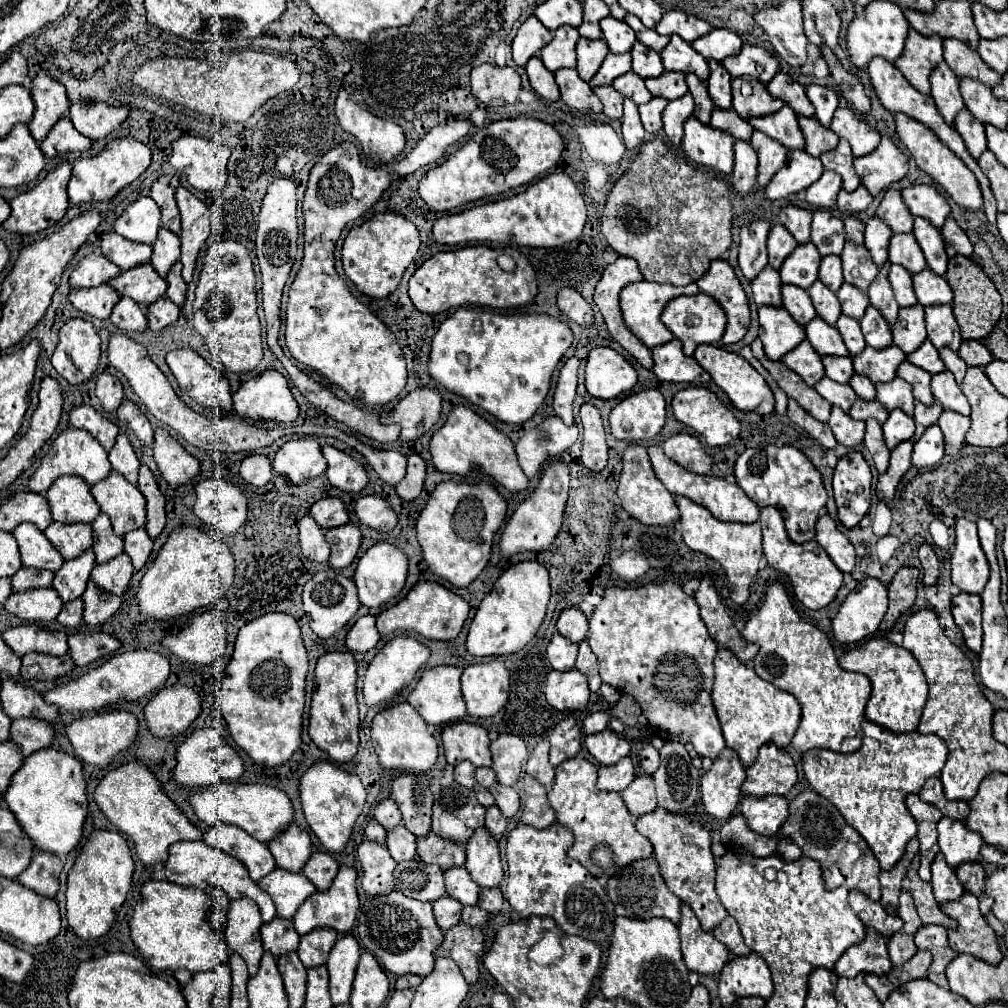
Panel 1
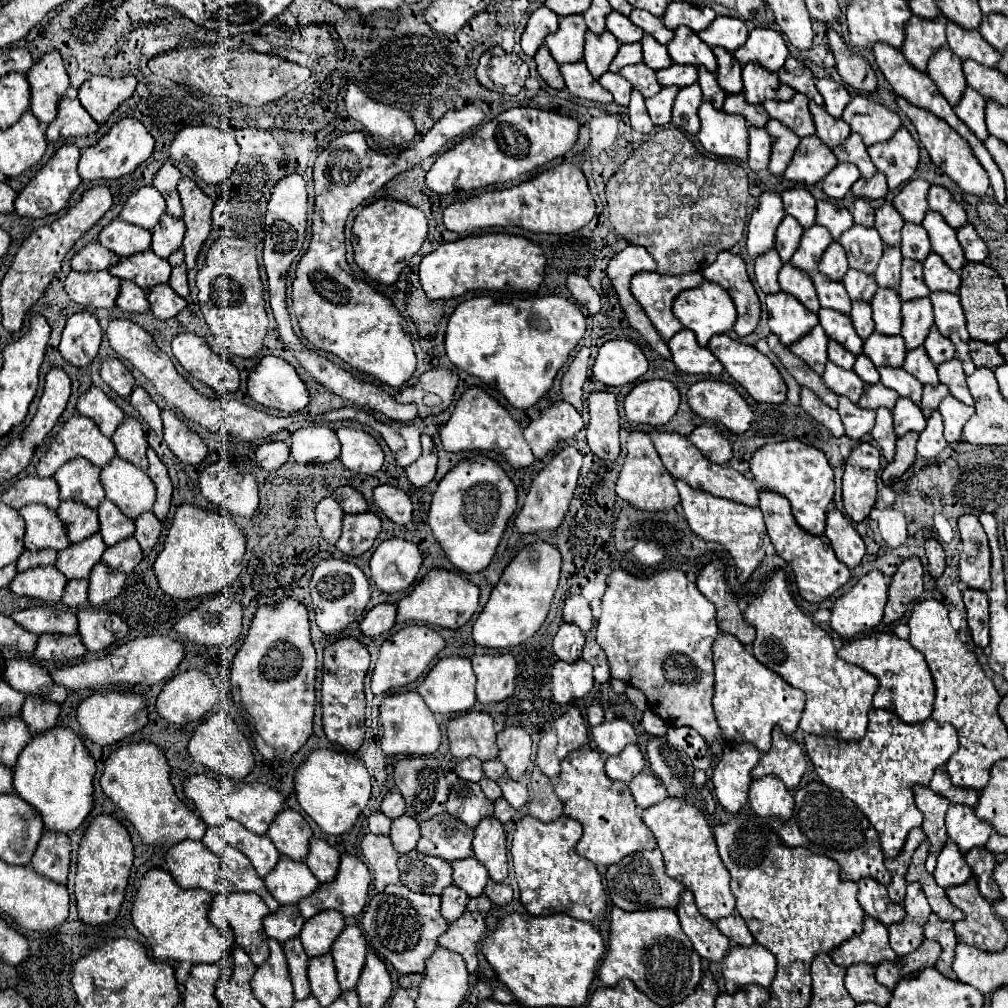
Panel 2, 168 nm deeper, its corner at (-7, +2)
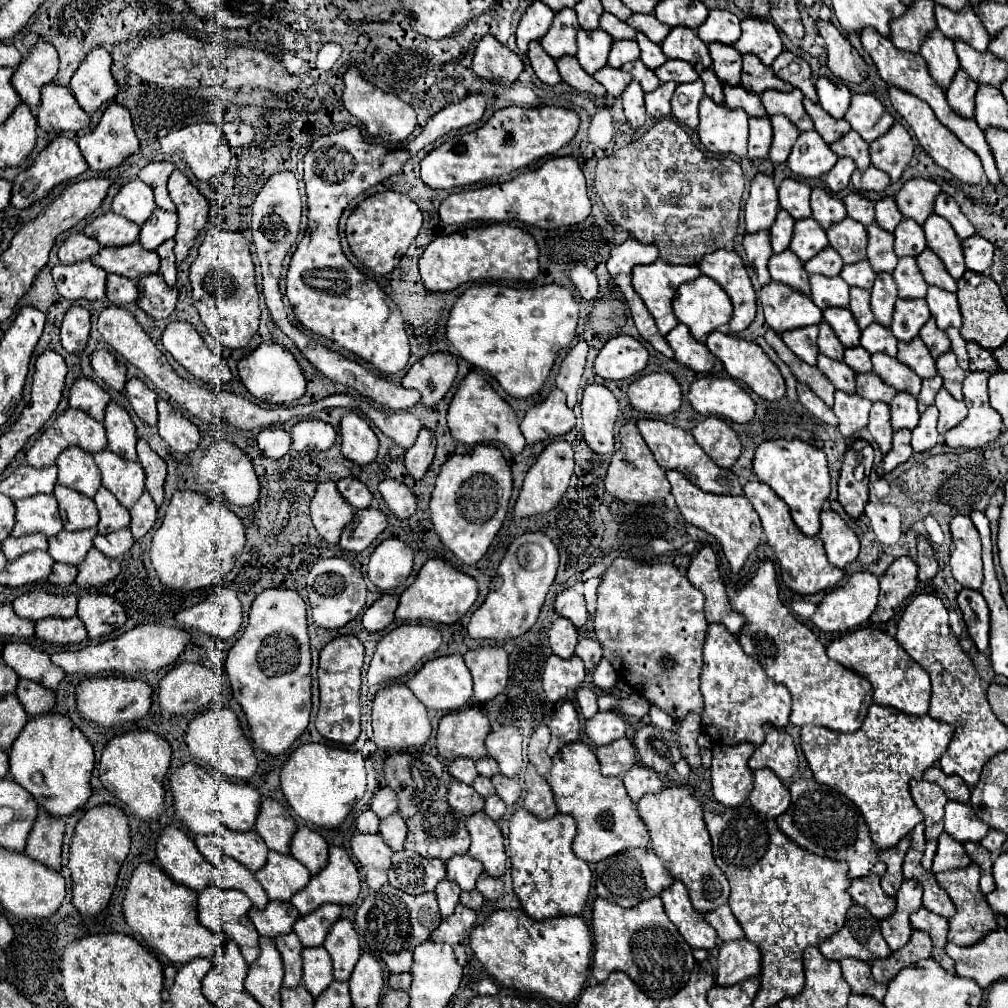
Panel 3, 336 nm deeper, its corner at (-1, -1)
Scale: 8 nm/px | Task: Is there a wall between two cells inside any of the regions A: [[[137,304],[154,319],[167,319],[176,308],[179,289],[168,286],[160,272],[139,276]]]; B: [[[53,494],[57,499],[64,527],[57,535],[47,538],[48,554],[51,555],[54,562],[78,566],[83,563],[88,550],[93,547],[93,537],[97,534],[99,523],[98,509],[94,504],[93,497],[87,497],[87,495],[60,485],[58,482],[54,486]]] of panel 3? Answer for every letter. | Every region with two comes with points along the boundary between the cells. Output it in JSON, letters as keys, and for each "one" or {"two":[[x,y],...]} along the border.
{"A":"one","B":{"two":[[62,528],[68,530],[80,530],[88,527],[96,528]]}}

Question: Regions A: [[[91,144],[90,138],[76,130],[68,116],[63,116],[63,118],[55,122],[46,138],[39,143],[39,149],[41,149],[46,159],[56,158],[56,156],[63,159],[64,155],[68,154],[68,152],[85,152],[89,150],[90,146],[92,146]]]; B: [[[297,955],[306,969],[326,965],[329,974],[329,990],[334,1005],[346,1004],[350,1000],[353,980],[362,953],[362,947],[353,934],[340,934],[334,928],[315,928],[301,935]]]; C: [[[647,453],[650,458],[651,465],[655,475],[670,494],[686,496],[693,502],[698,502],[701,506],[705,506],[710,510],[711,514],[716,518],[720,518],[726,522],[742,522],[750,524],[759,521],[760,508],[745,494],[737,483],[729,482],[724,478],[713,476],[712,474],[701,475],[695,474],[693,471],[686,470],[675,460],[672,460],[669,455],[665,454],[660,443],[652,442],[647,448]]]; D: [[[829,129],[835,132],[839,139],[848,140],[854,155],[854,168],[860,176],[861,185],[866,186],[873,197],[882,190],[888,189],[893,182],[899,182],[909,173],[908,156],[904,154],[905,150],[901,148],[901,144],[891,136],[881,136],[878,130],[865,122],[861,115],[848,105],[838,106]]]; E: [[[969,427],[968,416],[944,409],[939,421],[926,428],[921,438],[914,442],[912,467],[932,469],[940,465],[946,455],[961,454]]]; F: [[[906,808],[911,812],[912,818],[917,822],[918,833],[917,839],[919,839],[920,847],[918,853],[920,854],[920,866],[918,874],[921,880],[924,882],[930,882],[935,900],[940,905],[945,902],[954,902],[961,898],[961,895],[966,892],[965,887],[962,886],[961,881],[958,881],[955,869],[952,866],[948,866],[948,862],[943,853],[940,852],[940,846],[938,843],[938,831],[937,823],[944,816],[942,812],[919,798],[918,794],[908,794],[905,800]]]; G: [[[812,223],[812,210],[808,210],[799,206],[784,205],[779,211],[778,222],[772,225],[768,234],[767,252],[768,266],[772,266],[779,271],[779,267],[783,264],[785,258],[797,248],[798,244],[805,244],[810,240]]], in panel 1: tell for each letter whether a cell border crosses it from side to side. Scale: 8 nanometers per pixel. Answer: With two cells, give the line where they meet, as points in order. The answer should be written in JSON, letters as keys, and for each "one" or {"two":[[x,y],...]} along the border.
{"A":"one","B":{"two":[[340,934],[330,948],[326,957],[326,964]]},"C":"one","D":{"two":[[882,136],[871,151],[854,157]]},"E":{"two":[[937,423],[943,436],[943,449],[946,454]]},"F":{"two":[[939,851],[930,863],[930,881]]},"G":{"two":[[778,222],[789,232],[798,243]]}}

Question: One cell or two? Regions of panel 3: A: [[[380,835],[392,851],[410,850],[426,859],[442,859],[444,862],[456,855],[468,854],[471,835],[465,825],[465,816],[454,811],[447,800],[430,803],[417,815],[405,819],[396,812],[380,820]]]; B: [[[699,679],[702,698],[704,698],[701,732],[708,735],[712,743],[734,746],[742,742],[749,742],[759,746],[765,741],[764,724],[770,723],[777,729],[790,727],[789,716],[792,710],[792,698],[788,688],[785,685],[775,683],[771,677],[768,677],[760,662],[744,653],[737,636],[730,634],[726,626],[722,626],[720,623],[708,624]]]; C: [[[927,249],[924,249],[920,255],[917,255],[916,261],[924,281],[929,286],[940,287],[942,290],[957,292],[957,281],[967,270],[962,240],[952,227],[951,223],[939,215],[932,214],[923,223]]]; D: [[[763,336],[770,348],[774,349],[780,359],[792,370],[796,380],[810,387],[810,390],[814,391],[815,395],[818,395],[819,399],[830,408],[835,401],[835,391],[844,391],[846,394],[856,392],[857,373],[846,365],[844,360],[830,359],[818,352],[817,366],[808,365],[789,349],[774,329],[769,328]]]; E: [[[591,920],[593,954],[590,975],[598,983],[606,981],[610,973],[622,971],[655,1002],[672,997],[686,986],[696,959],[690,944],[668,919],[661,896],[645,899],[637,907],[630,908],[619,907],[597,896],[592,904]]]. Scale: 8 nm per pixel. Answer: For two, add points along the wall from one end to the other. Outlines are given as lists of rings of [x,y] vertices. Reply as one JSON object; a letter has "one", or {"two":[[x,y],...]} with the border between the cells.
{"A":{"two":[[405,820],[406,836],[403,840],[403,849]]},"B":"one","C":{"two":[[927,248],[939,258],[947,272],[956,282]]},"D":{"two":[[817,365],[817,368],[836,390]]},"E":"one"}

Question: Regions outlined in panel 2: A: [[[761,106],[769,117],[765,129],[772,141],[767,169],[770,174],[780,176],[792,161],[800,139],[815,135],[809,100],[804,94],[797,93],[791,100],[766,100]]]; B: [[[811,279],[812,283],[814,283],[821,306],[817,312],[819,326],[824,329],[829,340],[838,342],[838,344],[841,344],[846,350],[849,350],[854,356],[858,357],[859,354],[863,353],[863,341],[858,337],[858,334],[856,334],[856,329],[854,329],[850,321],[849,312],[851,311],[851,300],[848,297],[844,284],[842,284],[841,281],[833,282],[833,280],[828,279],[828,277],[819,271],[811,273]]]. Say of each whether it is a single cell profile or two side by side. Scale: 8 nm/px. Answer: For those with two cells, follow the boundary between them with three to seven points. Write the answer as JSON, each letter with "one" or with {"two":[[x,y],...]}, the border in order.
{"A":{"two":[[769,119],[777,119],[801,138]]},"B":{"two":[[820,307],[835,309],[848,315]]}}

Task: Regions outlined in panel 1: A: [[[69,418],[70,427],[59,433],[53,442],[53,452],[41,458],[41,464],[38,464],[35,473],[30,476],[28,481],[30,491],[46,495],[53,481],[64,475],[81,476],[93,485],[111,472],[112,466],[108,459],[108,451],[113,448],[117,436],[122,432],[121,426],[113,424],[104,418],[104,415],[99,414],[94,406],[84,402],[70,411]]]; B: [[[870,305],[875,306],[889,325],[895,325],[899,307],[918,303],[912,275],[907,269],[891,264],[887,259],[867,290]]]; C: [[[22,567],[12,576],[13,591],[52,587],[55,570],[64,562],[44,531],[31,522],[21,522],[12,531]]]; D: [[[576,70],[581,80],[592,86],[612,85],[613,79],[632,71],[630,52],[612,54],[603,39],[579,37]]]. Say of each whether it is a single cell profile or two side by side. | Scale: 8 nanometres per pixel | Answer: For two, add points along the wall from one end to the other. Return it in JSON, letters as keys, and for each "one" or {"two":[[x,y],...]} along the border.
{"A":{"two":[[70,427],[78,427],[88,431],[108,450]]},"B":{"two":[[892,264],[887,275],[894,298],[899,306]]},"C":{"two":[[22,566],[49,569],[53,573]]},"D":{"two":[[609,52],[599,67],[589,82]]}}

